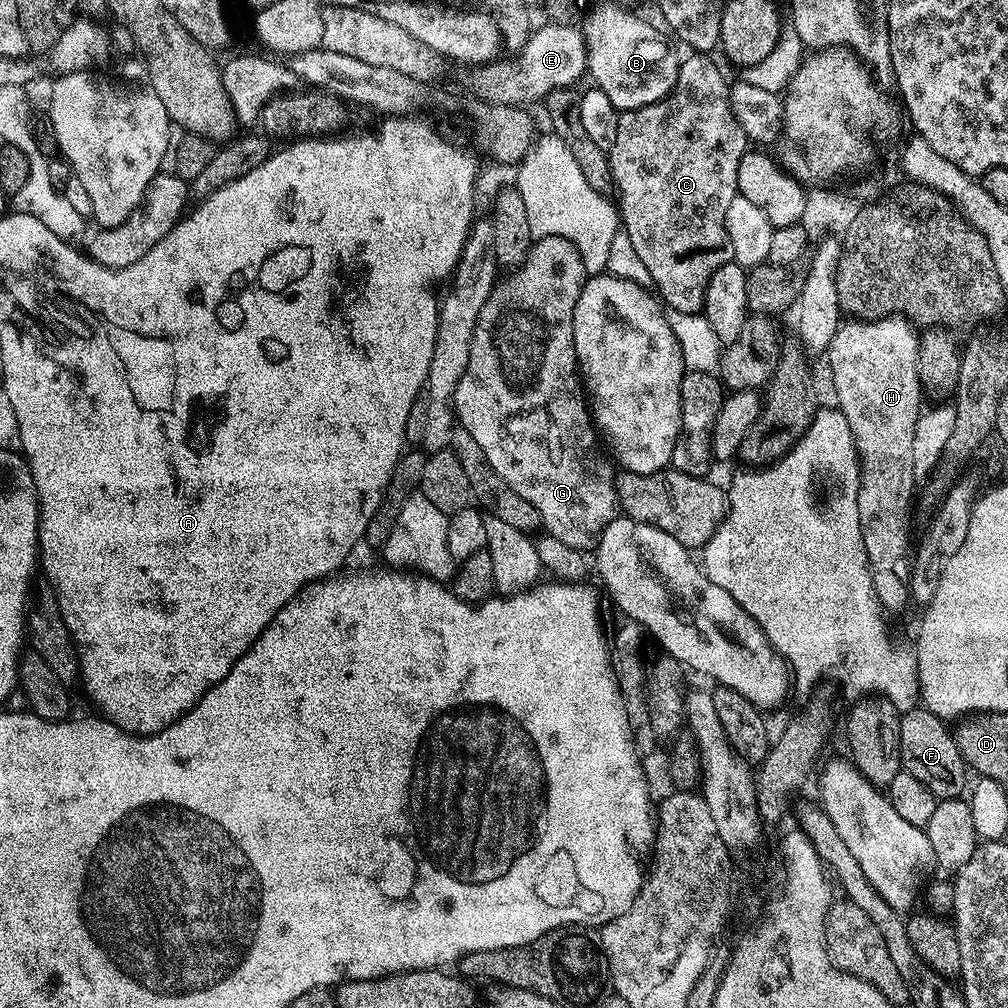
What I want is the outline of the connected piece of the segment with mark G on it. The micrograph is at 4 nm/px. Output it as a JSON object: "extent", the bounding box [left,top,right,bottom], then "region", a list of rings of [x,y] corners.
{"extent":[452,237,618,550],"region":[[[548,237],[533,243],[532,249],[523,264],[513,273],[514,278],[501,294],[500,300],[493,298],[486,302],[482,314],[478,318],[478,326],[474,330],[474,338],[470,346],[470,362],[466,366],[466,374],[462,374],[462,382],[458,382],[458,390],[452,399],[452,406],[456,410],[456,418],[461,429],[468,431],[468,436],[473,445],[486,454],[486,462],[498,470],[501,478],[514,490],[514,494],[522,494],[534,510],[538,510],[543,531],[549,536],[558,538],[566,546],[574,546],[581,550],[588,550],[595,545],[599,535],[610,521],[618,515],[616,503],[616,476],[612,472],[613,465],[609,457],[596,449],[598,433],[590,415],[586,393],[582,387],[580,373],[576,367],[576,351],[574,350],[574,306],[578,302],[580,292],[584,288],[586,273],[583,262],[576,247],[568,240],[560,237]]]}

